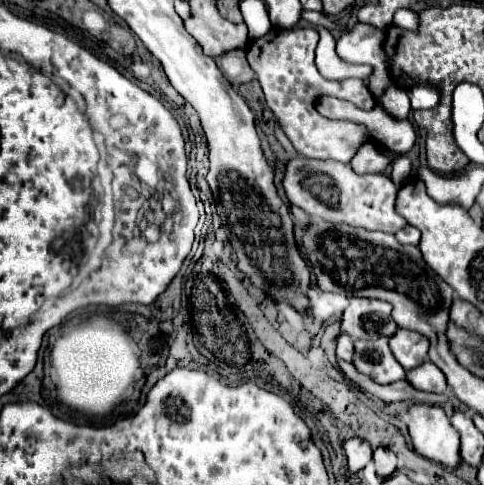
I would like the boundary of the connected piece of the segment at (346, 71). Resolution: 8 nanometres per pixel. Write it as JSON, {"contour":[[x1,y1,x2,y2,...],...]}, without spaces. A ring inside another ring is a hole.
{"contour":[[318,27,320,41,316,47,316,67,326,79,346,79,346,77,358,77,358,79,368,79,372,75,370,65,346,65,342,59,338,59,334,45,336,39,330,35,328,29]]}

